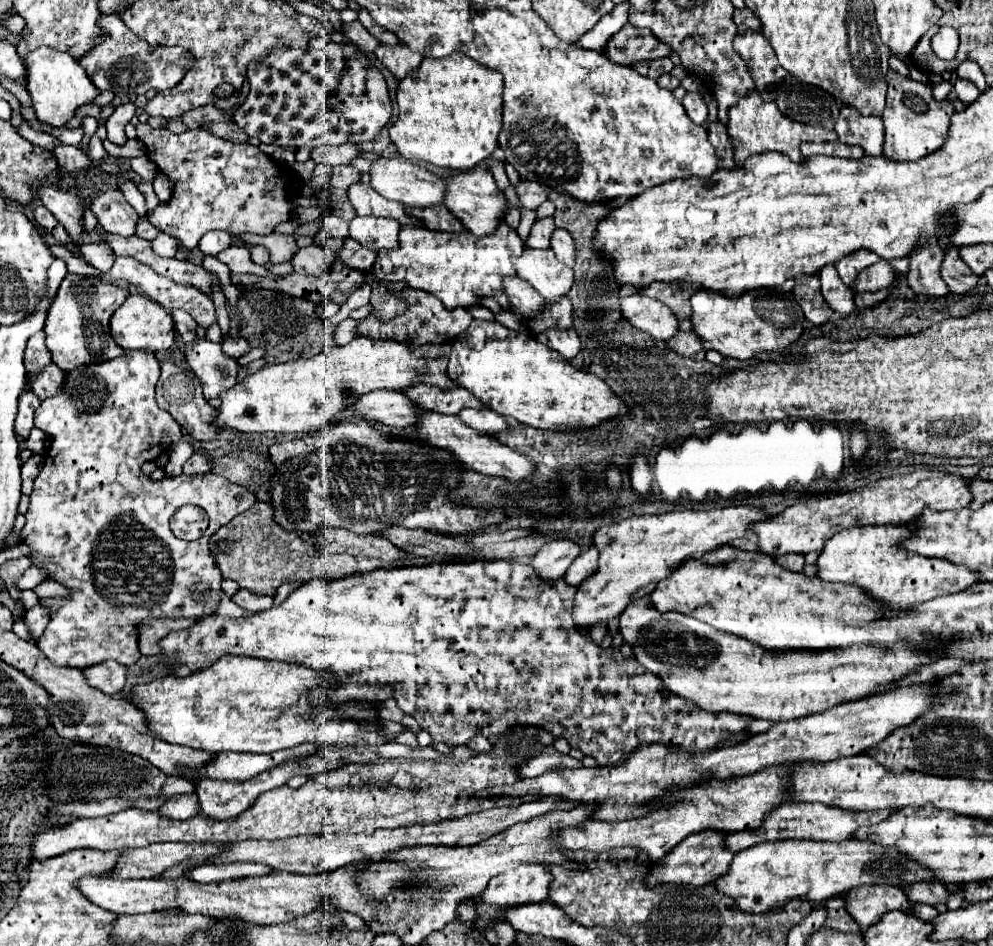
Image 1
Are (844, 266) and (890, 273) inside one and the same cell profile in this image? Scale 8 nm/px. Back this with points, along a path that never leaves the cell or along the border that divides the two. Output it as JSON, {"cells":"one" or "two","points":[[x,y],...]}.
{"cells":"two","points":[[853,290],[855,278],[858,278],[858,275],[864,269],[867,269],[868,267],[870,267],[870,265],[873,265],[875,262],[881,260]]}

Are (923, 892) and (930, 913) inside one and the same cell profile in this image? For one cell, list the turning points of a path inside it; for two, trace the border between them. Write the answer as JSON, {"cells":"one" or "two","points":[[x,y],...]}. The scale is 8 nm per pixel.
{"cells":"two","points":[[914,904],[924,903],[926,905],[937,907]]}

